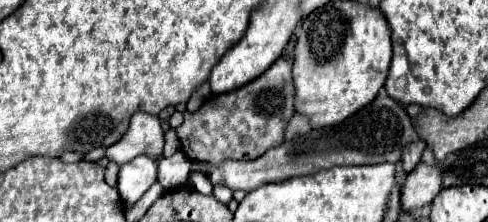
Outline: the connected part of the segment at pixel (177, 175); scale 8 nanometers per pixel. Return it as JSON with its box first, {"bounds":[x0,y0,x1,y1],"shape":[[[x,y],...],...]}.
{"bounds":[159,150,193,190],"shape":[[[179,150],[171,158],[159,158],[159,184],[165,190],[183,186],[193,168],[193,162]]]}

